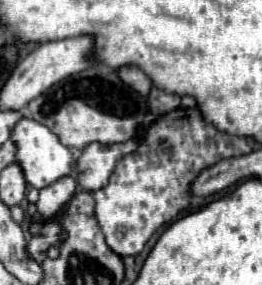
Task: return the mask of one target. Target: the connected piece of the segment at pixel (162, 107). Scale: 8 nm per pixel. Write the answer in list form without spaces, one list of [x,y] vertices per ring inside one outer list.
[[[152,86],[148,100],[150,100],[150,110],[158,116],[164,116],[164,114],[180,108],[180,96],[178,94],[168,94],[168,92],[160,90],[158,86]]]

